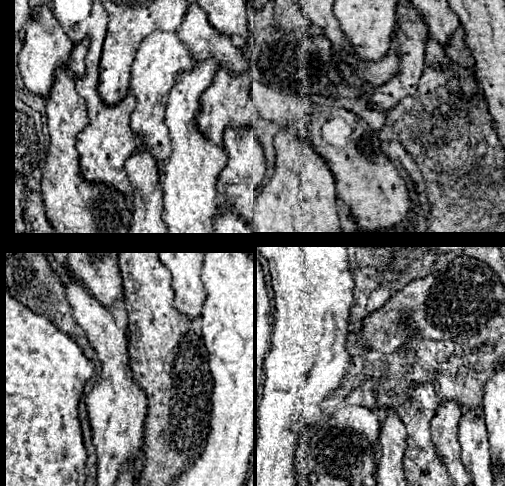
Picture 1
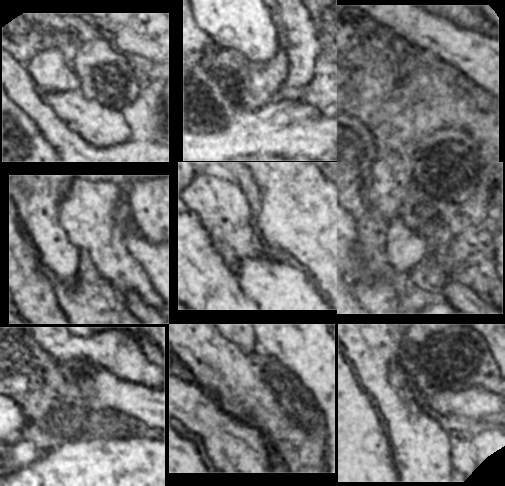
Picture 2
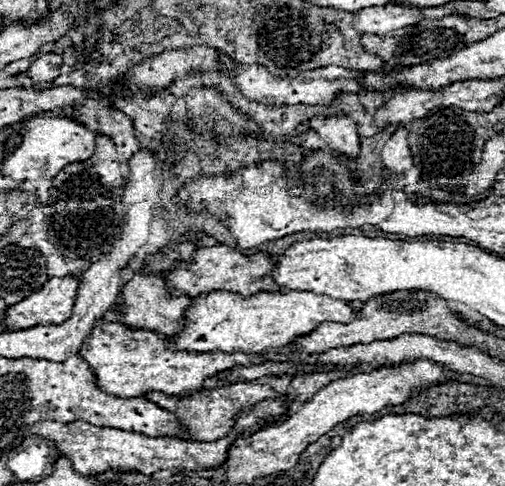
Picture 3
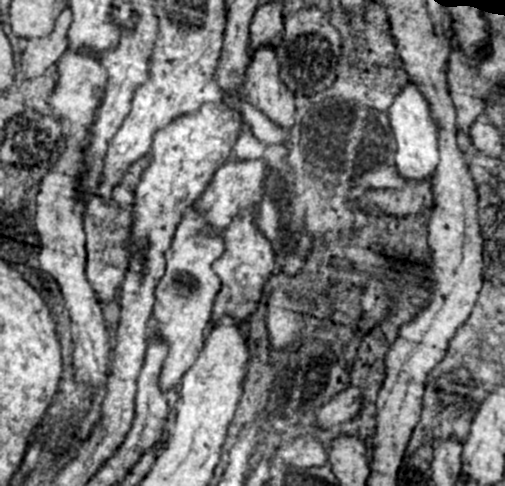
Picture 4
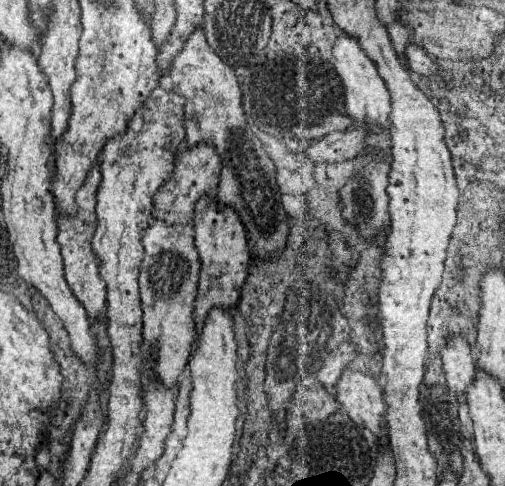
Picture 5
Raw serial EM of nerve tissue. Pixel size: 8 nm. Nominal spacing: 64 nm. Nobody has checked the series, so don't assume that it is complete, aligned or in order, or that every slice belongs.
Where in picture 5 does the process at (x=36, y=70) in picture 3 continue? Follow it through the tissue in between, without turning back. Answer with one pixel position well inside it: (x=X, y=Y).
(x=419, y=61)

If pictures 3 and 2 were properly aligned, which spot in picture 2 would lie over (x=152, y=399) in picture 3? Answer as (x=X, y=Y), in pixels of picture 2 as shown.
(x=86, y=268)

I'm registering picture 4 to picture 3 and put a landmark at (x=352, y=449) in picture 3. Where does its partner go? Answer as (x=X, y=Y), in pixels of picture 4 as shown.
(x=43, y=330)

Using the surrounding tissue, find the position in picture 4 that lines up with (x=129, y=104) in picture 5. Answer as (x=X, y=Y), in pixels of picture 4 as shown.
(x=183, y=114)

